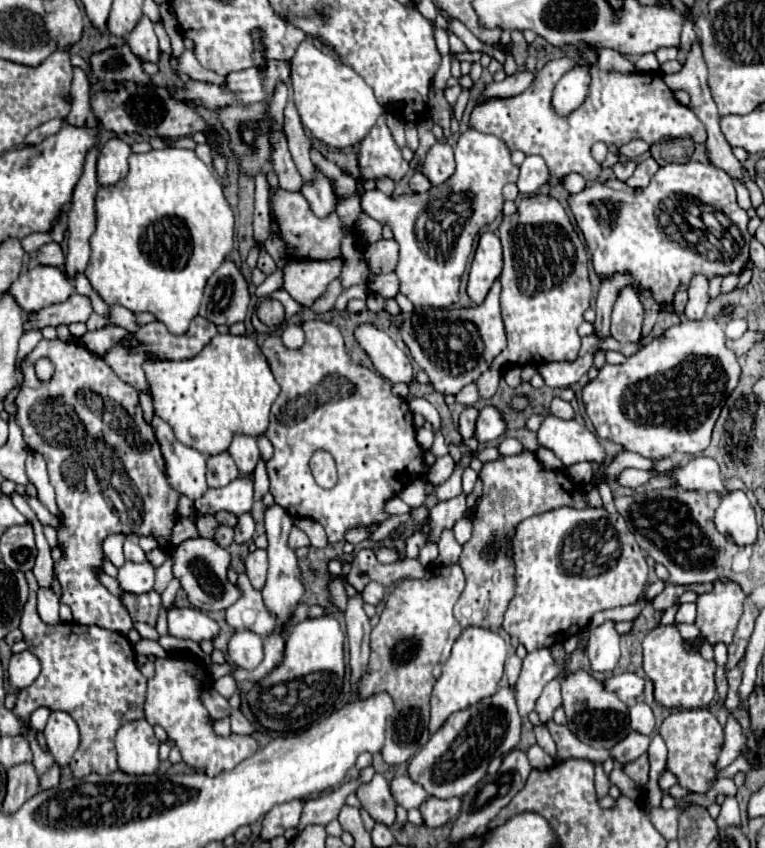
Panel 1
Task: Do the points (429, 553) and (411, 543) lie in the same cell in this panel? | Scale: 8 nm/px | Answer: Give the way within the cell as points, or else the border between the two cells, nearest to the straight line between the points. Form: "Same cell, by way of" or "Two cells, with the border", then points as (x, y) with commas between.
Two cells, with the border (418, 559), (420, 550), (425, 546), (425, 543), (427, 542), (428, 538)

